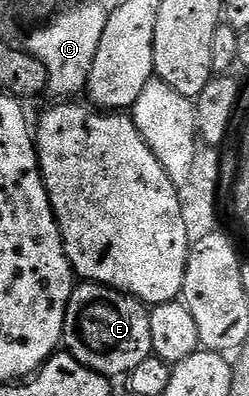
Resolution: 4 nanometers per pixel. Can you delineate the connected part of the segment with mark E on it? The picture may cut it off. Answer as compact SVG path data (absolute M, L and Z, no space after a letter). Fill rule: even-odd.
M94 283L76 284L65 311L62 348L85 367L108 379L126 378L133 367L153 356L153 335L149 335L149 309L143 302L119 289Z

